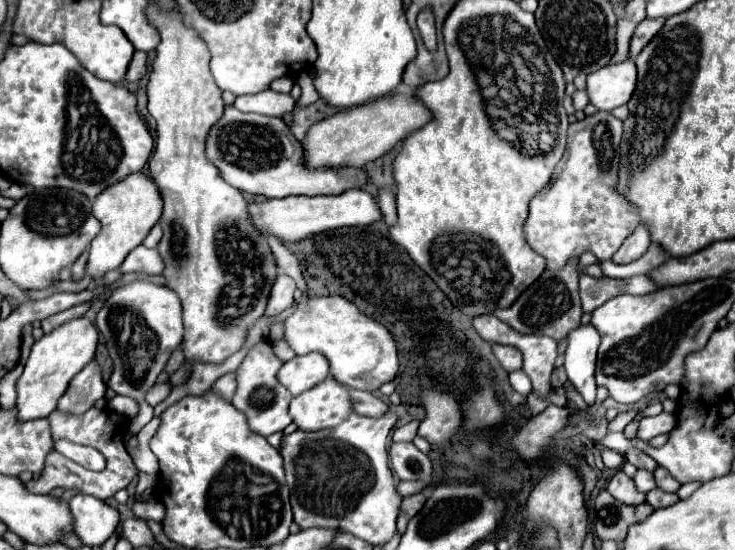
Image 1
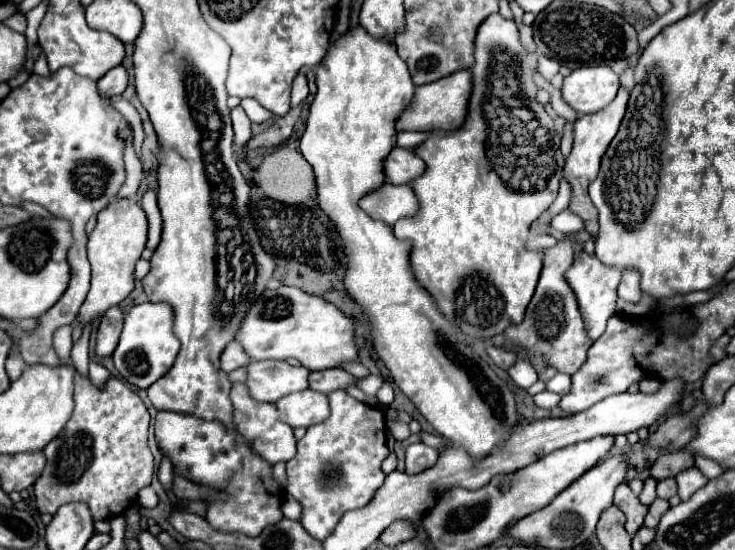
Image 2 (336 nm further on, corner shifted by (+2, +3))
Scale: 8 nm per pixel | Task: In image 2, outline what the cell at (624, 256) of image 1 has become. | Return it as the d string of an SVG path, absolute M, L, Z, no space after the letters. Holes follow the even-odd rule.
M624 269L622 271L622 281L618 285L618 295L630 303L640 301L640 273L636 269Z

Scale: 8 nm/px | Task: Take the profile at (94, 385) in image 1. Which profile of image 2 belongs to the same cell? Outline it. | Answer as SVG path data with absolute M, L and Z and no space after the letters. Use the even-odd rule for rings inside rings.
M110 307L100 321L98 327L98 335L96 335L96 357L104 359L110 357L118 345L118 337L122 331L122 321L124 321L124 313L120 311L120 307Z

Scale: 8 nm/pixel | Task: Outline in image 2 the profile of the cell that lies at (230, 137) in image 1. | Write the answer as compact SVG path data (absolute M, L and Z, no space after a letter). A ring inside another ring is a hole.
M394 147L384 159L384 179L392 185L410 183L424 171L424 161L412 153L412 149Z

